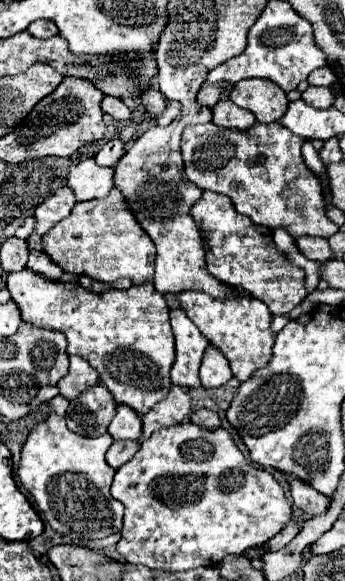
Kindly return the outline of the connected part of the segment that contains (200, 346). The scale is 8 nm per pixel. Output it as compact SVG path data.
M180 308L170 312L170 324L176 338L176 362L170 372L172 384L182 388L200 388L202 384L198 378L198 368L204 350L208 348L208 340Z

